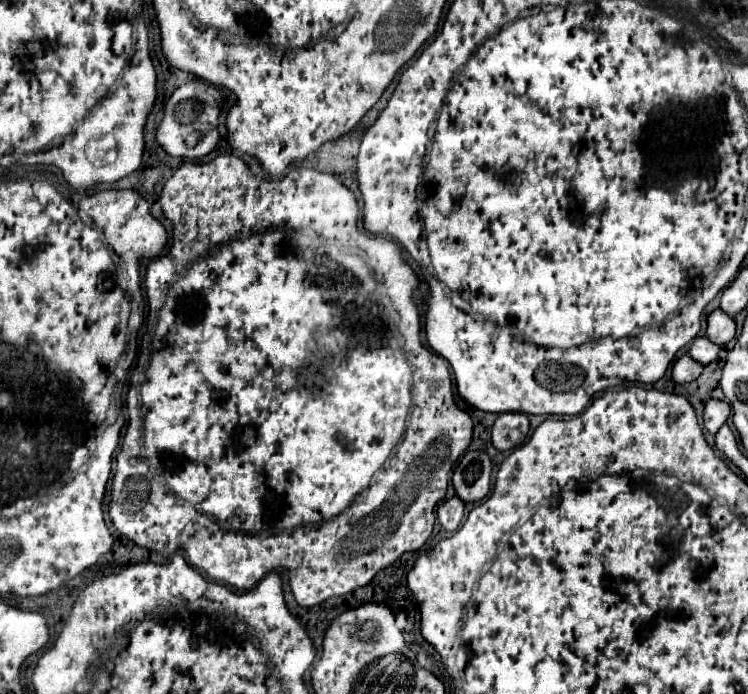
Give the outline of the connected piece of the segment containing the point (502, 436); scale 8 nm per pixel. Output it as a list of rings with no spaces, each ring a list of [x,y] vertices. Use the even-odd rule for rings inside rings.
[[[521,412],[501,414],[493,424],[493,446],[497,450],[511,450],[525,442],[529,434],[529,418]]]

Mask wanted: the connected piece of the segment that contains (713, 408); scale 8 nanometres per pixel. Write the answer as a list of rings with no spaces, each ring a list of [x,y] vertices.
[[[707,400],[705,402],[705,412],[703,412],[703,424],[711,434],[715,434],[721,428],[721,424],[727,422],[729,414],[731,414],[731,408],[729,408],[727,402]]]

